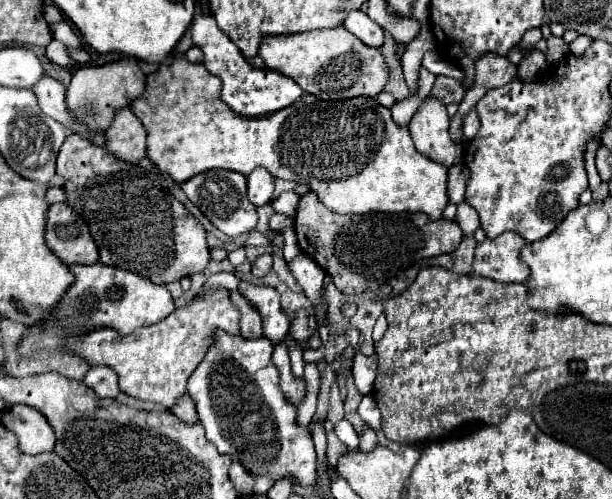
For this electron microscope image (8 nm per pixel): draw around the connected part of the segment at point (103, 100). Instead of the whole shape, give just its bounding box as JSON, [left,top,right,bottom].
[66,57,146,131]

